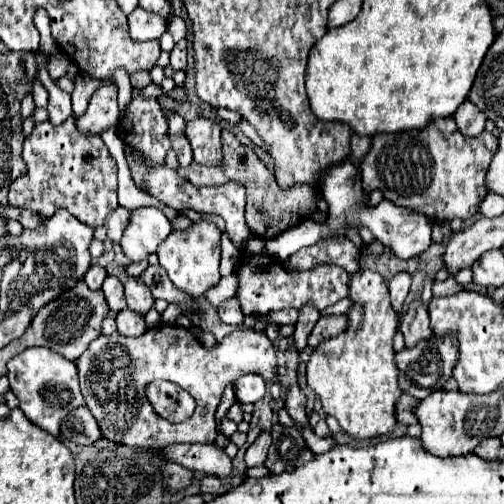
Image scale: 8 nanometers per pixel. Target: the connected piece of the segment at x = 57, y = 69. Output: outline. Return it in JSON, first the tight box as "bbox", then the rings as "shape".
{"bbox":[48,53,70,81],"shape":[[[58,53],[54,59],[50,59],[50,63],[48,63],[48,73],[50,73],[52,81],[60,79],[60,77],[66,73],[68,65],[70,65],[70,59],[68,59],[68,55],[64,55],[64,53]]]}

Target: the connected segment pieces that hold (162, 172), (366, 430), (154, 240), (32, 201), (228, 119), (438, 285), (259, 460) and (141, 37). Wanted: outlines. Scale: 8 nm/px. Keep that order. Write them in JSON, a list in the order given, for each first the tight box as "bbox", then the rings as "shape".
[{"bbox":[124,147,252,247],"shape":[[[124,147],[124,153],[126,153],[126,159],[128,159],[128,165],[130,165],[130,171],[132,171],[132,179],[134,183],[138,185],[138,189],[144,189],[148,191],[152,197],[160,199],[162,203],[174,207],[176,211],[184,209],[184,207],[190,207],[190,209],[196,209],[200,213],[214,213],[214,215],[220,215],[224,221],[226,221],[226,233],[228,237],[232,239],[232,243],[236,247],[242,245],[244,239],[252,237],[246,221],[244,221],[244,205],[246,205],[246,193],[244,193],[244,187],[240,187],[240,183],[224,183],[220,187],[194,187],[190,185],[186,179],[182,179],[176,171],[172,171],[170,167],[148,167],[148,163],[136,153],[132,151],[130,147]]]},{"bbox":[306,269,402,439],"shape":[[[360,269],[354,273],[350,279],[350,297],[354,307],[348,313],[348,329],[314,349],[306,365],[306,375],[308,385],[322,401],[324,413],[336,417],[342,431],[354,439],[372,439],[388,435],[398,425],[396,399],[400,399],[402,391],[392,343],[400,317],[392,311],[388,285],[376,271]]]},{"bbox":[120,207,174,263],"shape":[[[140,207],[132,211],[128,229],[122,235],[120,247],[134,263],[146,261],[150,253],[156,253],[158,245],[174,231],[172,223],[162,211],[154,207]]]},{"bbox":[10,117,118,229],"shape":[[[74,117],[58,127],[50,125],[50,121],[38,123],[32,135],[24,141],[22,159],[26,163],[26,173],[10,185],[10,205],[32,209],[44,217],[66,207],[76,219],[94,229],[100,227],[104,217],[118,207],[116,161],[98,135],[84,137],[76,131]]]},{"bbox":[214,107,242,125],"shape":[[[218,107],[218,111],[214,111],[216,113],[216,119],[222,123],[230,123],[230,125],[234,125],[234,123],[238,123],[240,119],[242,119],[242,115],[238,115],[238,113],[234,113],[234,111],[230,111],[230,109],[222,109],[222,107]]]},{"bbox":[432,277,463,297],"shape":[[[449,277],[444,281],[435,280],[432,287],[434,297],[449,296],[461,291],[463,287],[458,284],[454,277]]]},{"bbox":[246,431,272,467],"shape":[[[268,431],[260,433],[260,437],[248,447],[246,451],[246,465],[248,467],[256,467],[256,465],[264,465],[266,457],[268,457],[268,447],[272,443],[272,437]]]},{"bbox":[128,7,168,41],"shape":[[[136,7],[128,15],[128,27],[130,27],[130,37],[136,41],[148,41],[148,39],[160,39],[162,33],[166,31],[168,21],[162,19],[156,13],[142,11],[142,7]]]}]

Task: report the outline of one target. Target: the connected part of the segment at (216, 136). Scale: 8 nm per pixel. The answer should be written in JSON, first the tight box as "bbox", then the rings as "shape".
{"bbox":[186,117,224,167],"shape":[[[198,117],[186,123],[186,137],[194,151],[194,161],[200,165],[218,167],[224,159],[222,155],[222,139],[220,125],[212,119]]]}

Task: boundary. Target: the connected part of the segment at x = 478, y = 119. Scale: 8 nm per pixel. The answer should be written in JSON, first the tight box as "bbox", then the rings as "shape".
{"bbox":[454,99,486,137],"shape":[[[466,99],[466,103],[462,103],[462,107],[454,113],[454,119],[458,123],[458,129],[468,137],[476,137],[486,123],[486,115],[480,113],[470,99]]]}

